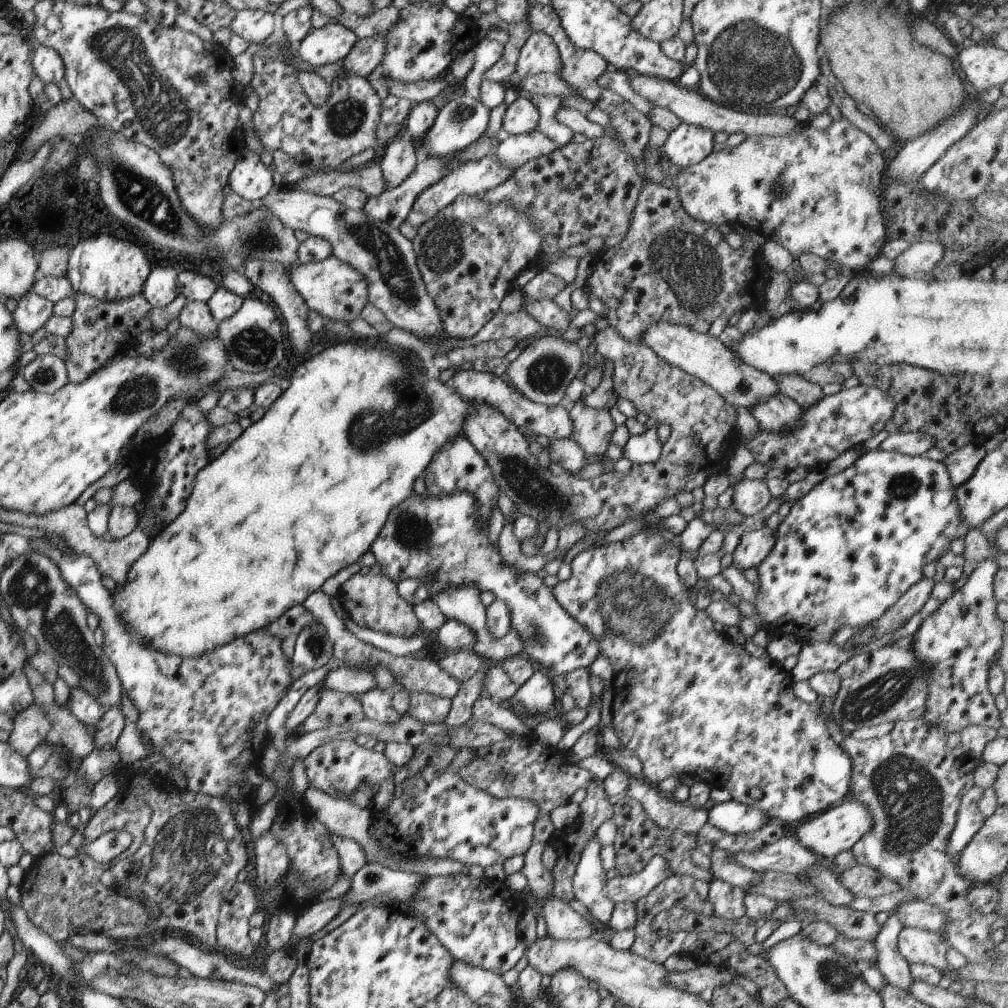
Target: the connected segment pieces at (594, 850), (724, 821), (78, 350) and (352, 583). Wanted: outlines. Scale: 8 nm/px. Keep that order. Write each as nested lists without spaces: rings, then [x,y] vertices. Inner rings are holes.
[[[593,834],[593,838],[583,846],[571,884],[575,900],[587,908],[591,918],[604,926],[611,916],[614,902],[603,892],[607,878],[600,863],[599,850],[599,841]]]
[[[733,799],[715,803],[706,815],[706,821],[711,826],[715,826],[722,834],[729,836],[757,832],[763,824],[769,822],[766,812]]]
[[[141,293],[113,302],[101,302],[87,294],[74,294],[72,298],[75,300],[75,310],[70,316],[73,324],[71,332],[64,338],[67,346],[64,365],[68,382],[81,384],[87,376],[91,376],[95,370],[103,368],[109,360],[117,356],[121,344],[133,338],[137,340],[137,336],[152,330],[147,316],[152,307]]]
[[[381,572],[372,574],[352,574],[340,588],[338,595],[340,606],[356,625],[367,627],[371,630],[411,638],[420,632],[420,622],[413,614],[412,605],[401,598],[396,591],[396,583],[389,580]]]

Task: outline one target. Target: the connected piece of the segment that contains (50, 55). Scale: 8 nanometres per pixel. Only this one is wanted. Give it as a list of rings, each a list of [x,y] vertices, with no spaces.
[[[35,44],[30,51],[33,76],[44,84],[57,84],[64,78],[64,66],[61,57],[52,49]]]

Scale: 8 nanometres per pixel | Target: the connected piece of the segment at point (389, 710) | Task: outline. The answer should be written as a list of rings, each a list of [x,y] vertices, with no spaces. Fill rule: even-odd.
[[[373,688],[363,694],[355,694],[353,698],[361,704],[364,716],[377,720],[379,724],[395,724],[401,718],[391,706],[392,695],[389,691]]]

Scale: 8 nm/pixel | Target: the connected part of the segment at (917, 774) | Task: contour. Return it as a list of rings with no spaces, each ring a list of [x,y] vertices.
[[[919,717],[895,722],[893,728],[879,738],[857,740],[843,736],[838,744],[851,762],[847,798],[853,802],[858,800],[871,814],[871,828],[850,848],[856,864],[876,870],[899,889],[907,889],[916,899],[936,906],[947,918],[945,930],[940,934],[942,939],[961,953],[966,962],[975,964],[983,964],[995,956],[995,948],[989,938],[989,932],[992,931],[990,919],[969,908],[965,896],[971,884],[959,876],[956,857],[947,856],[945,846],[955,825],[960,798],[974,785],[973,771],[983,763],[983,747],[996,737],[995,732],[996,729],[991,727],[967,726],[955,734],[929,726]]]

